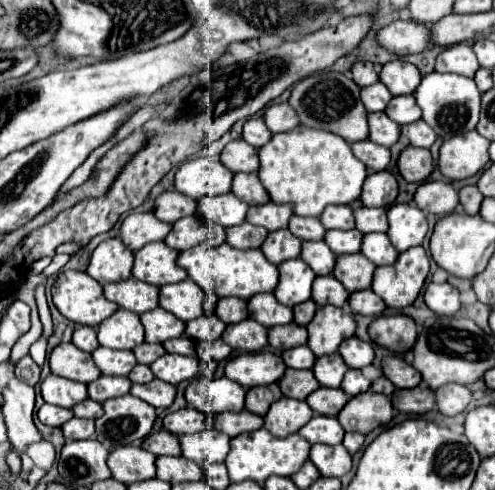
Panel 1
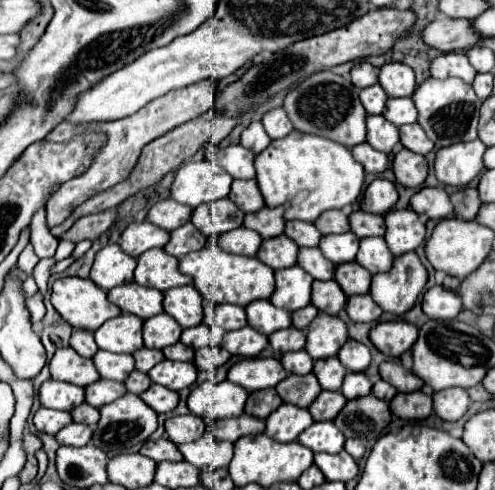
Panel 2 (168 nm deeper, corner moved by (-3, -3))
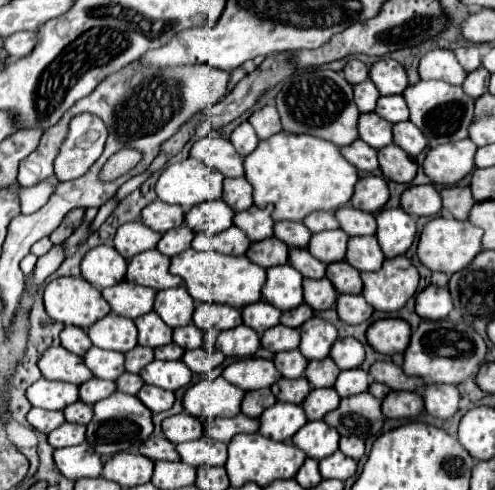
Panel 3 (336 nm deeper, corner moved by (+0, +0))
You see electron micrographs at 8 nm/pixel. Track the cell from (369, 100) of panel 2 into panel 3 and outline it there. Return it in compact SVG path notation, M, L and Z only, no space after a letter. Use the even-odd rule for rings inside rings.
M366 80L354 86L354 100L360 112L374 112L378 98L380 98L380 92L372 84L372 80Z

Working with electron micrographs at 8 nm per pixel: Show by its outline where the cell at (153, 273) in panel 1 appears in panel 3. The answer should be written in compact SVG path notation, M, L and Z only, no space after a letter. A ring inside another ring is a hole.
M146 250L146 252L136 254L128 262L126 280L136 282L140 286L154 288L154 290L166 290L166 288L180 286L182 284L180 276L170 274L168 268L170 268L168 256L160 254L158 250Z

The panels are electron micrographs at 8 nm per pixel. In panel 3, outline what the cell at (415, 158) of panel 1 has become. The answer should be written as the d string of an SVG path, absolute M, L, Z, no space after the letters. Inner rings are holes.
M388 144L386 148L378 150L378 160L380 160L380 168L386 174L386 178L394 180L394 182L412 182L416 176L416 162L414 158L410 158L400 146L396 144Z

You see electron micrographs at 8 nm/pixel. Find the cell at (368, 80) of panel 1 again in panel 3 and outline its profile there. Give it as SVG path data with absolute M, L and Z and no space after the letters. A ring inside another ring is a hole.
M350 60L346 66L344 66L344 78L350 82L350 84L360 84L364 80L368 80L368 66L360 60Z

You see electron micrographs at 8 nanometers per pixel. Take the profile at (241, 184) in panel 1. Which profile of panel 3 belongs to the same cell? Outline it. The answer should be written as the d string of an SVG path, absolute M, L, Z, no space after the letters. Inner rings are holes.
M224 178L222 200L234 208L234 212L248 210L254 204L252 186L246 178Z

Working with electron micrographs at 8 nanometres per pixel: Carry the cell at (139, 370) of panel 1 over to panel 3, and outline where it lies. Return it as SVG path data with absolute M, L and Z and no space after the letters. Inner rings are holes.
M124 372L124 374L116 380L116 384L118 384L118 390L120 390L120 392L126 392L126 394L138 394L140 388L144 386L144 380L140 380L138 374Z

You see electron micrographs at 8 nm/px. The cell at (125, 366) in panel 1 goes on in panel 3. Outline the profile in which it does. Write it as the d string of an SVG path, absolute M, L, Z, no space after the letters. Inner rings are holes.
M92 346L86 354L84 354L84 364L92 370L92 374L96 378L104 378L104 380L118 380L120 374L124 374L124 354L120 352L112 352L112 350L100 350L96 346Z

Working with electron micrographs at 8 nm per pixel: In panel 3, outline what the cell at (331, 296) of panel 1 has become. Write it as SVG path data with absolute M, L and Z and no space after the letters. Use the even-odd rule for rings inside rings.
M304 278L304 302L308 306L312 306L314 310L332 308L336 298L338 298L338 292L330 280L326 280L326 278L320 278L320 280Z

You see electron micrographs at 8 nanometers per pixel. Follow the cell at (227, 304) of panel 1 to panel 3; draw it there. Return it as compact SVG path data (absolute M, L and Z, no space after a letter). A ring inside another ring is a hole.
M200 303L194 311L192 322L204 332L202 348L207 352L213 352L220 331L236 328L242 322L242 316L238 308L228 304Z

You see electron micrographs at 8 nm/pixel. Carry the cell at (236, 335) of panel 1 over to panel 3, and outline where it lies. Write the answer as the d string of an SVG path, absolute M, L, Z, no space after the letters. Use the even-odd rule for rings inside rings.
M240 324L228 332L220 332L216 348L226 356L248 358L254 356L256 350L260 348L260 336L252 328Z

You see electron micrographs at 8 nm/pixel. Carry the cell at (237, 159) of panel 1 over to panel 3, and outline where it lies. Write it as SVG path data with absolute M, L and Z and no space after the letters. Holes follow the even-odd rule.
M200 138L194 142L190 156L210 168L216 168L224 176L244 176L244 158L226 138Z

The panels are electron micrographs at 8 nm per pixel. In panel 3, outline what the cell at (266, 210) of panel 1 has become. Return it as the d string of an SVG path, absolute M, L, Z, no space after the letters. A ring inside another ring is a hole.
M252 206L252 208L244 210L244 212L238 212L234 224L236 224L238 228L242 228L252 242L264 240L264 238L268 238L268 236L274 236L272 210L274 210L272 206L266 206L266 208Z

